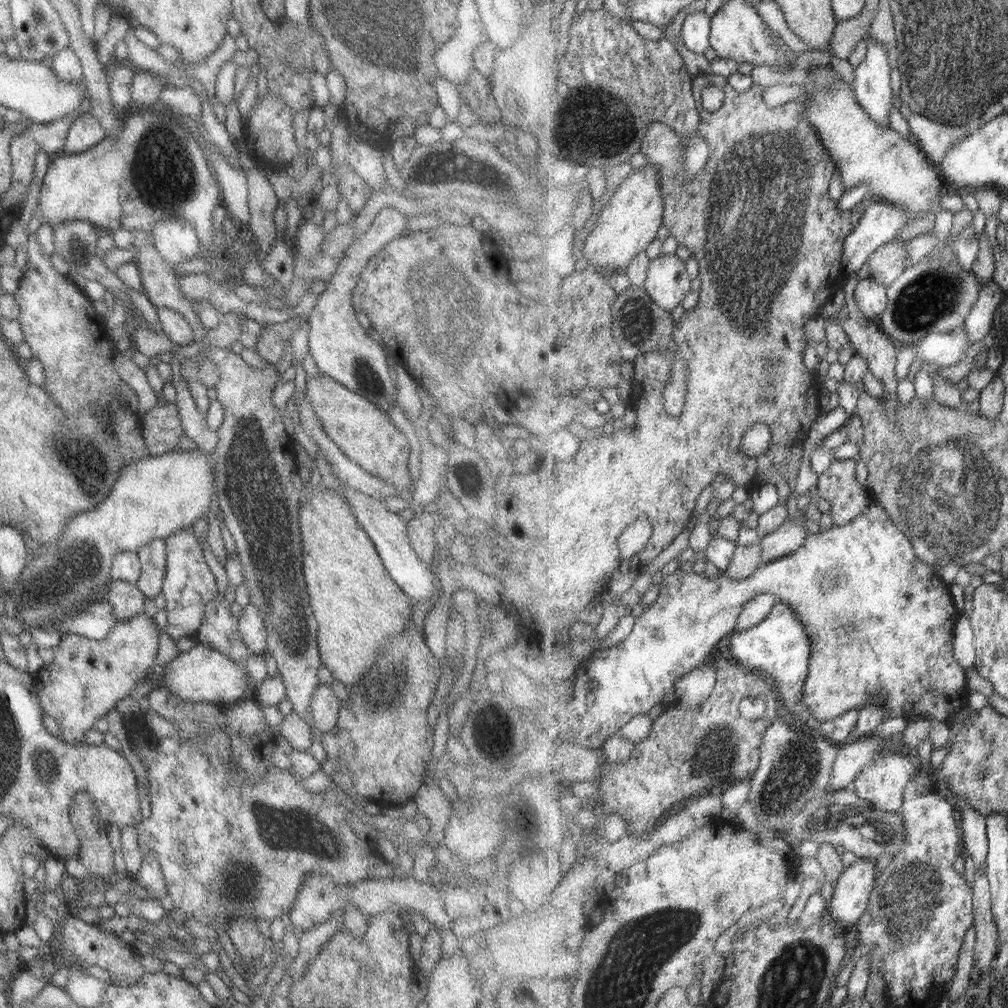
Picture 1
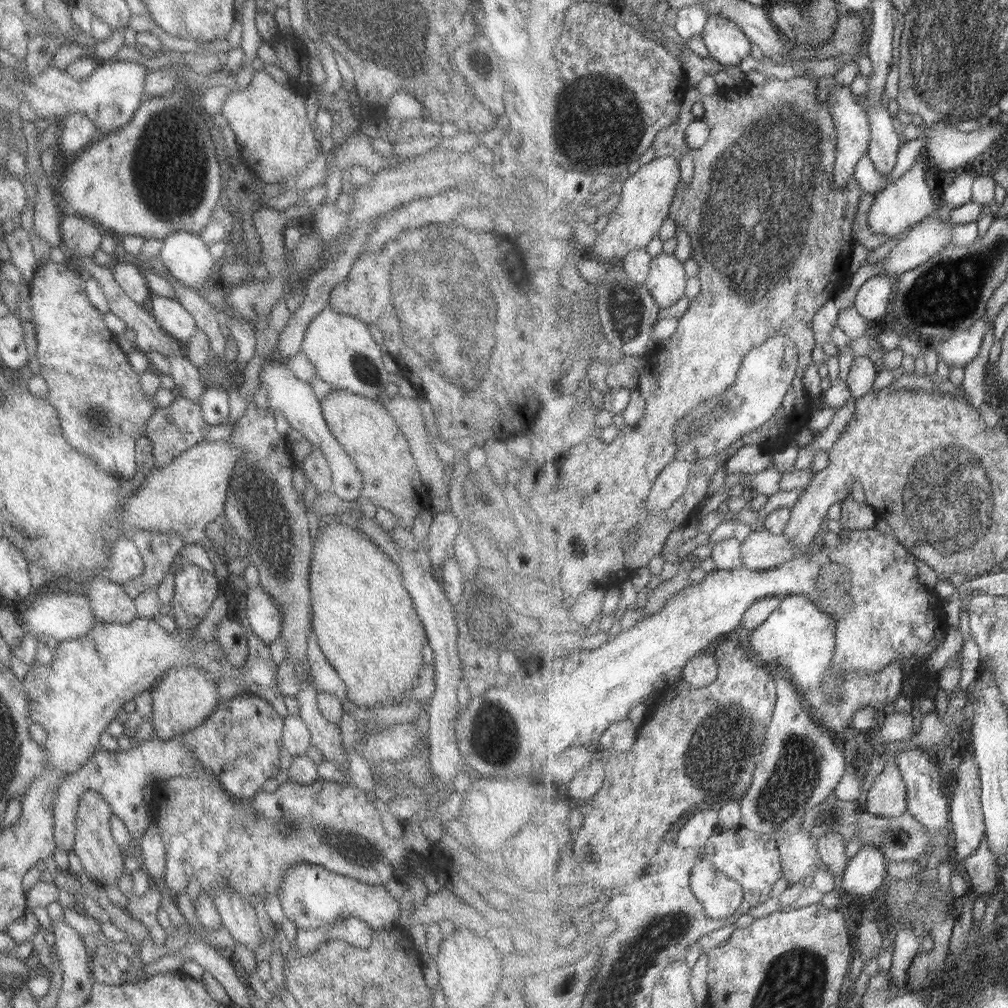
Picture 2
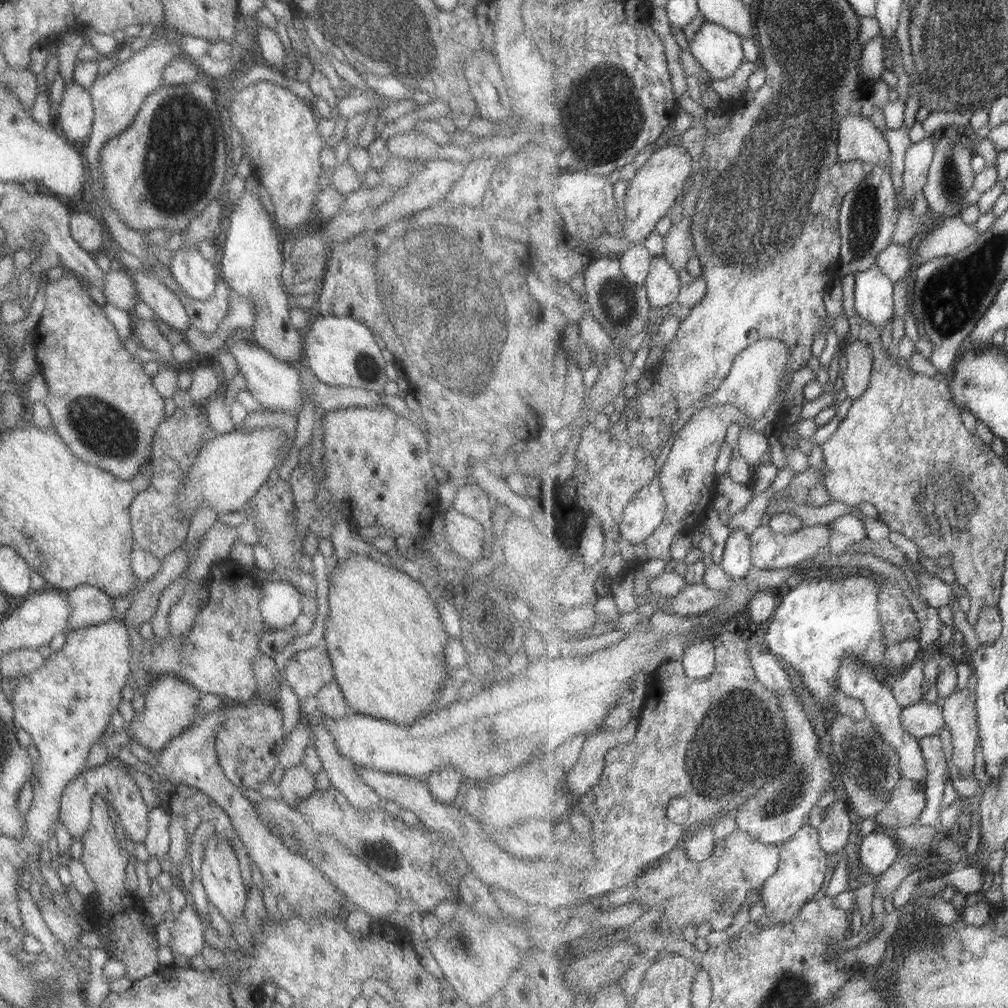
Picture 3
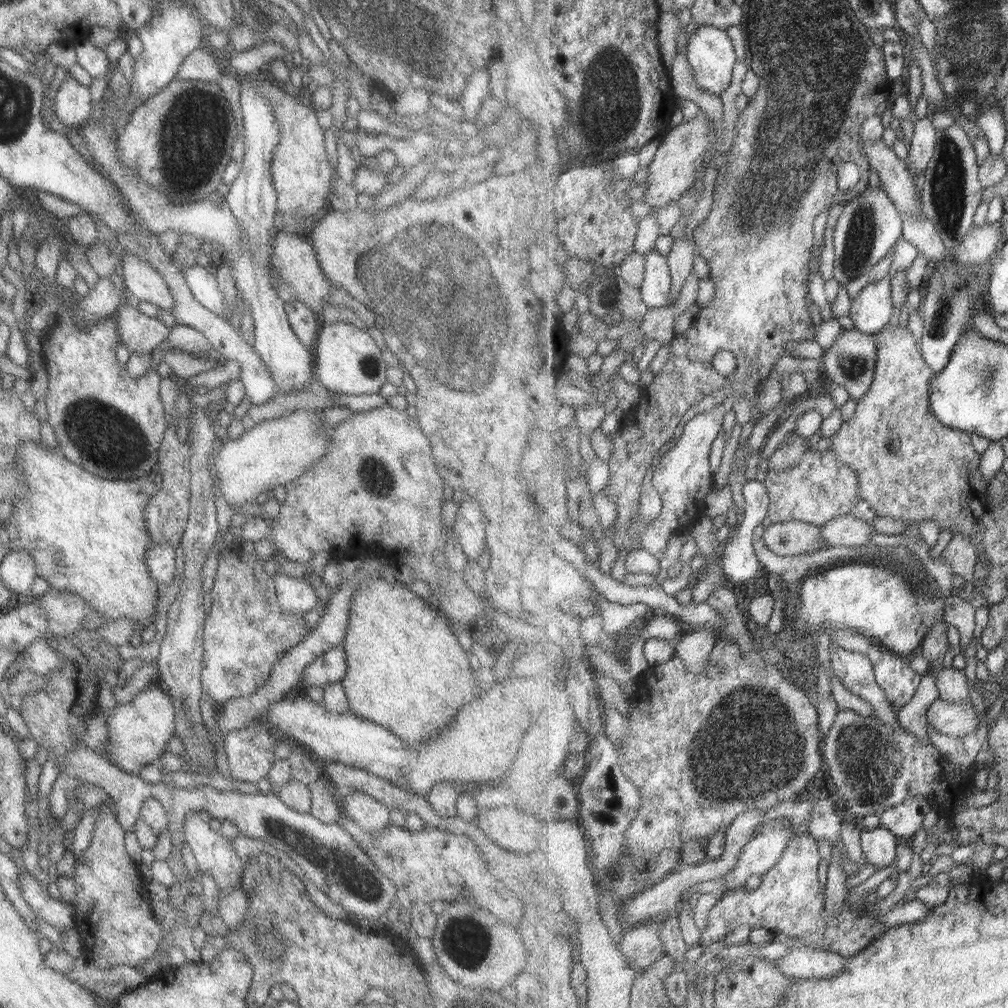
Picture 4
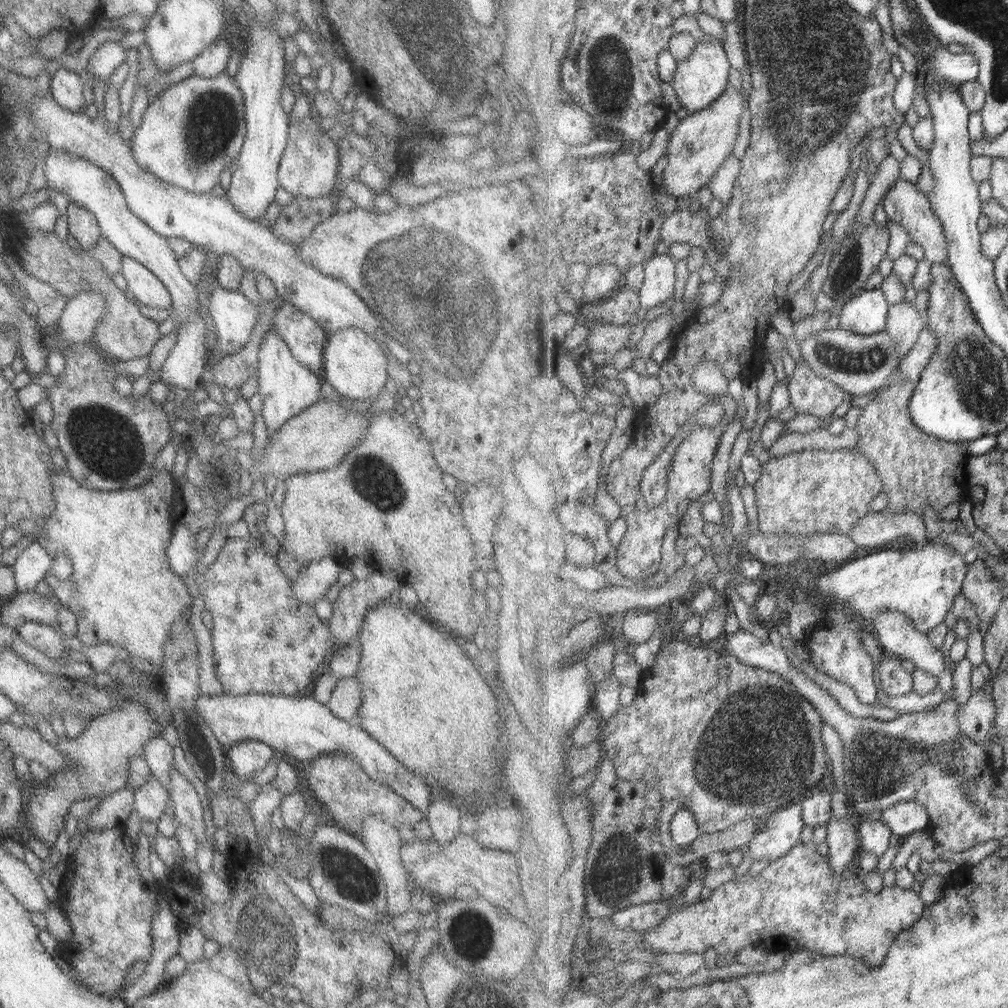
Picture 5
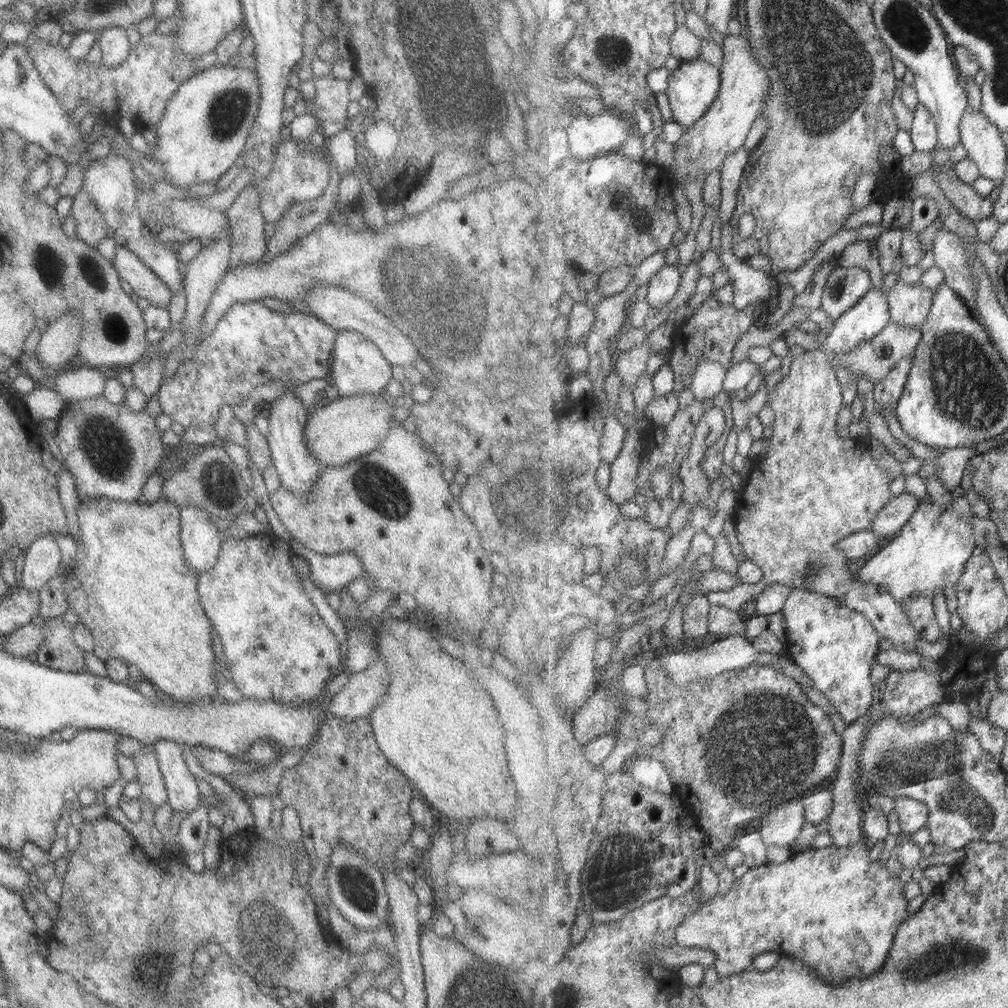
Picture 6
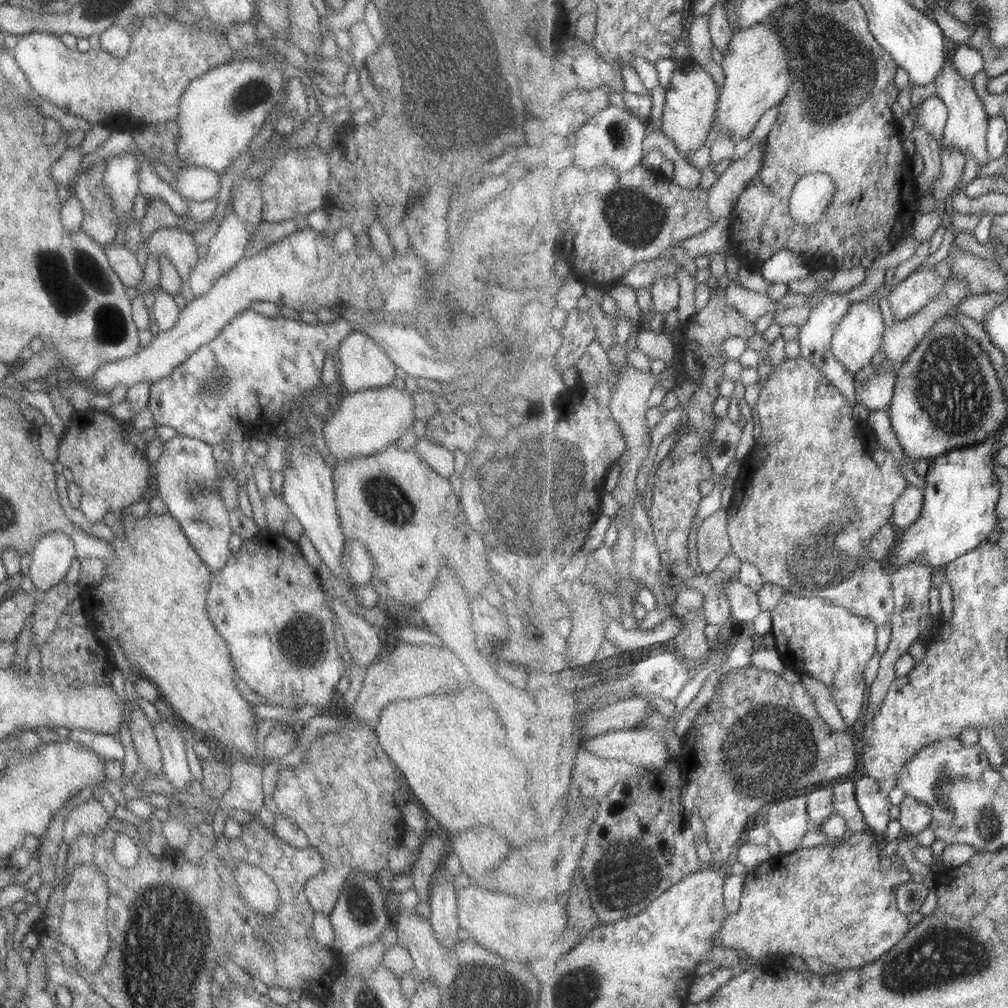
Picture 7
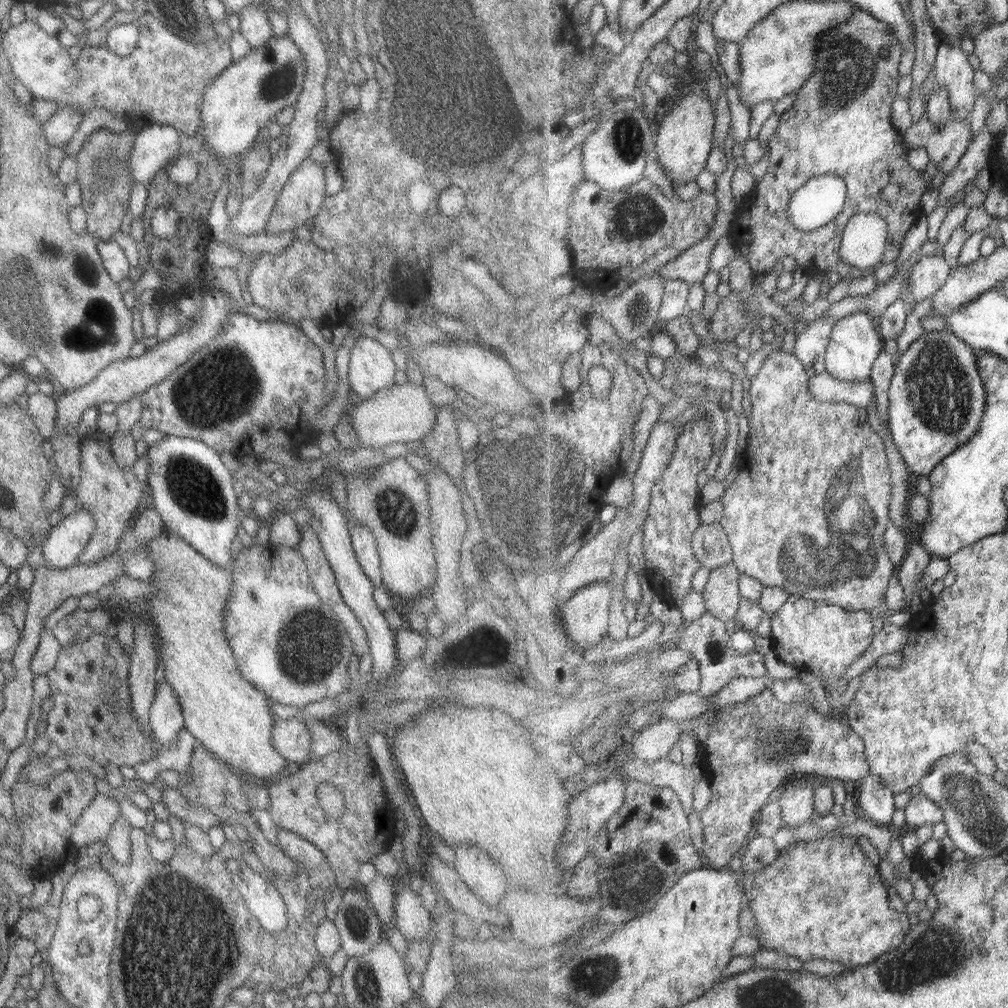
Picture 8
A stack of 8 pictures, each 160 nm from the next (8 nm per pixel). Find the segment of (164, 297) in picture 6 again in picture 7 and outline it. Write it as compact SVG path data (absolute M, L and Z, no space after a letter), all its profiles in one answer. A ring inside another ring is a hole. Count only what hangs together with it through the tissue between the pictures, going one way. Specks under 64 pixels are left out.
M111 243L103 249L110 269L124 286L138 288L142 280L142 271L135 261L135 254L118 243Z

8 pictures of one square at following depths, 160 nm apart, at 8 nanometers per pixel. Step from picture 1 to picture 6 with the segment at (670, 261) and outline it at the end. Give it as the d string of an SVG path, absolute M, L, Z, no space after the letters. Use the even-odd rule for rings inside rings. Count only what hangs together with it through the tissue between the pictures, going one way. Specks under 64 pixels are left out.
M663 265L657 273L652 275L648 283L648 298L651 306L656 309L663 308L669 304L673 297L680 290L682 281L682 273L677 267L670 265Z

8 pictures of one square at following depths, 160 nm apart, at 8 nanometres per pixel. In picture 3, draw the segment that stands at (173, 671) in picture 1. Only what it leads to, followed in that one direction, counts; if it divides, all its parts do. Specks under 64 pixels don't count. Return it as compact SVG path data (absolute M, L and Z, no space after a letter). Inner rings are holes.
M174 674L151 679L144 694L143 710L127 724L130 742L154 754L163 750L174 736L189 728L187 724L194 715L199 695L192 684Z

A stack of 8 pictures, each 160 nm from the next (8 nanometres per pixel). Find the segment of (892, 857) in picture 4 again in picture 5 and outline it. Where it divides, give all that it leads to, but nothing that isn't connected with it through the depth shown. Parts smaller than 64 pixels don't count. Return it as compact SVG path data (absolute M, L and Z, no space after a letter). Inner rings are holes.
M861 817L857 828L861 852L873 852L880 858L890 848L891 837L894 833L882 820Z

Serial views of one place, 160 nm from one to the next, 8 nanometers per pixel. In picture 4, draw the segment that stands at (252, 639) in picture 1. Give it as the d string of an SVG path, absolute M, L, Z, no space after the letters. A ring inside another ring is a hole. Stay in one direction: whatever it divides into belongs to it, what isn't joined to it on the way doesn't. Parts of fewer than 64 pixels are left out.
M278 572L272 576L272 579L278 605L283 612L303 615L319 603L306 578L290 577Z

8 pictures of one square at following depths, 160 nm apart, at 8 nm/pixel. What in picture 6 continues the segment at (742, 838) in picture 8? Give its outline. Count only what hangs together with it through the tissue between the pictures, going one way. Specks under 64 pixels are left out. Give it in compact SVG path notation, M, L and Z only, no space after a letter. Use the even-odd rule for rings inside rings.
M659 655L645 669L645 682L648 695L646 716L637 717L624 711L622 723L615 731L620 741L632 738L639 740L649 728L663 729L664 736L656 747L647 745L630 756L621 768L630 769L638 755L657 759L663 764L672 781L676 784L675 793L680 799L687 796L689 810L697 812L697 822L703 826L709 844L715 850L732 848L745 827L755 818L765 817L771 809L806 796L813 786L825 782L840 767L843 752L843 737L836 734L834 724L823 708L809 700L805 689L799 682L783 675L779 670L767 664L753 663L741 670L731 670L709 678L709 682L690 682L685 686L676 686L661 669ZM715 808L727 808L727 824L713 824Z

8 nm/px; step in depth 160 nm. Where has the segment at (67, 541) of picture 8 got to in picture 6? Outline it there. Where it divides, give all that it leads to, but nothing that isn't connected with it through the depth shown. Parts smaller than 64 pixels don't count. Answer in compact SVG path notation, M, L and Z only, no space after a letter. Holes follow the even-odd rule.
M44 533L23 551L25 556L23 556L21 585L17 588L38 591L60 572L59 547L52 533Z

